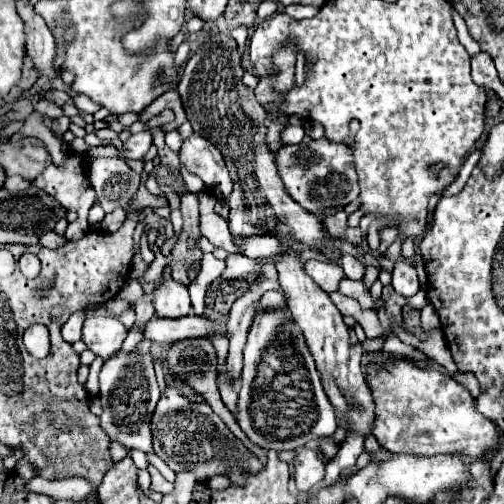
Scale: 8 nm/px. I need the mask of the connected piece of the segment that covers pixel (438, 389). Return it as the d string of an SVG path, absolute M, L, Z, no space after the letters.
M397 361L385 365L369 365L367 371L367 385L373 391L375 401L375 421L373 421L373 437L391 453L407 453L407 455L441 455L441 453L459 453L473 461L487 457L497 451L499 437L495 431L495 423L485 419L477 407L475 399L469 391L459 385L451 375L443 375L433 369L421 369L411 361Z

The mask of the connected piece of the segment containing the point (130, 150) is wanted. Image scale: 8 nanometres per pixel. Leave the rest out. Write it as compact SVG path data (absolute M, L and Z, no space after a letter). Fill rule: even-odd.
M149 131L135 133L123 143L123 151L119 151L119 157L121 159L141 159L149 147L151 147L151 133Z

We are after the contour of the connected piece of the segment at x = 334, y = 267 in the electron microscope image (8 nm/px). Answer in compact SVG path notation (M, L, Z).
M309 259L305 263L305 271L307 275L311 275L315 279L315 283L319 283L319 287L327 293L333 293L339 289L339 283L345 279L343 267L339 267L337 263L329 263L329 261L317 261L317 259Z

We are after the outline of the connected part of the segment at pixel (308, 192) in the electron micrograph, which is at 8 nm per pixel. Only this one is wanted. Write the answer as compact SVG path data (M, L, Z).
M317 139L299 145L285 145L277 153L277 169L291 197L319 219L341 211L359 195L359 179L353 167L353 155L349 155L349 149L343 143Z

